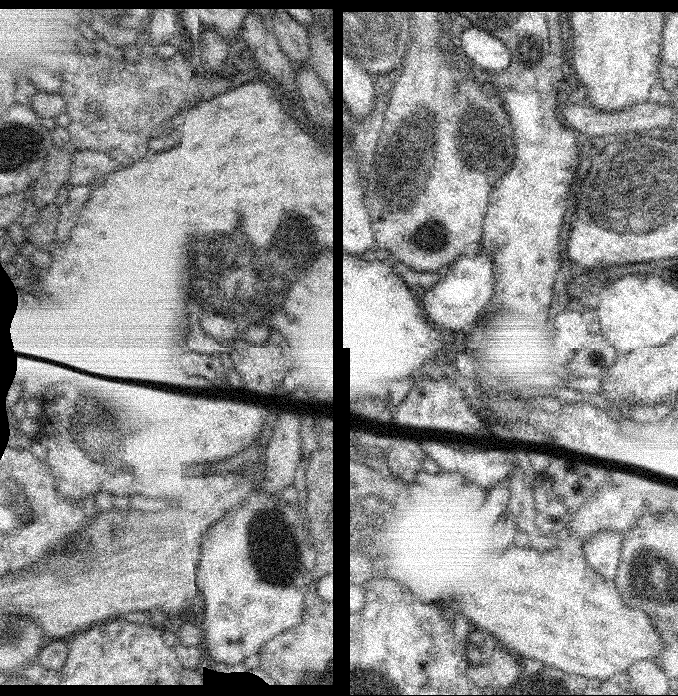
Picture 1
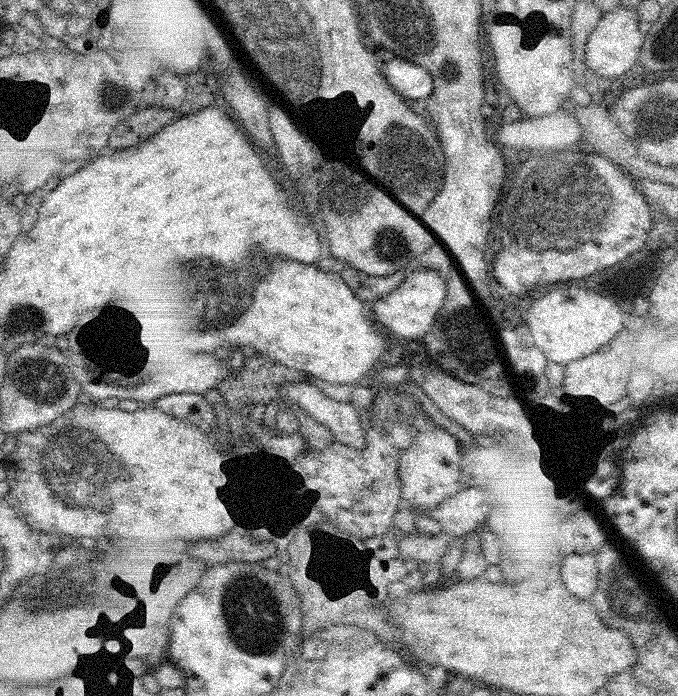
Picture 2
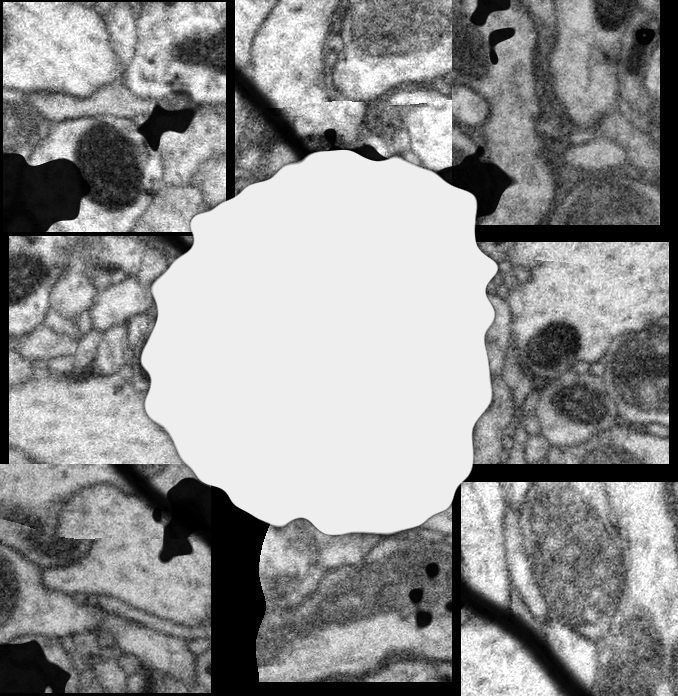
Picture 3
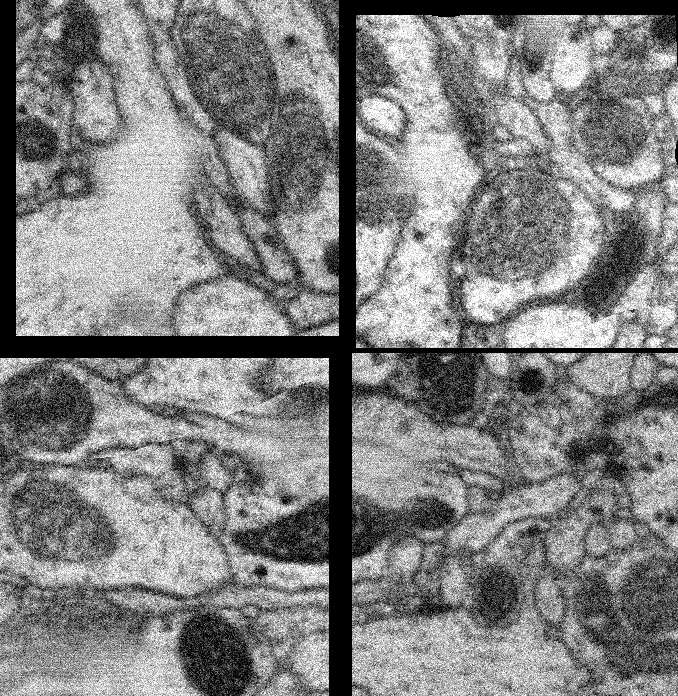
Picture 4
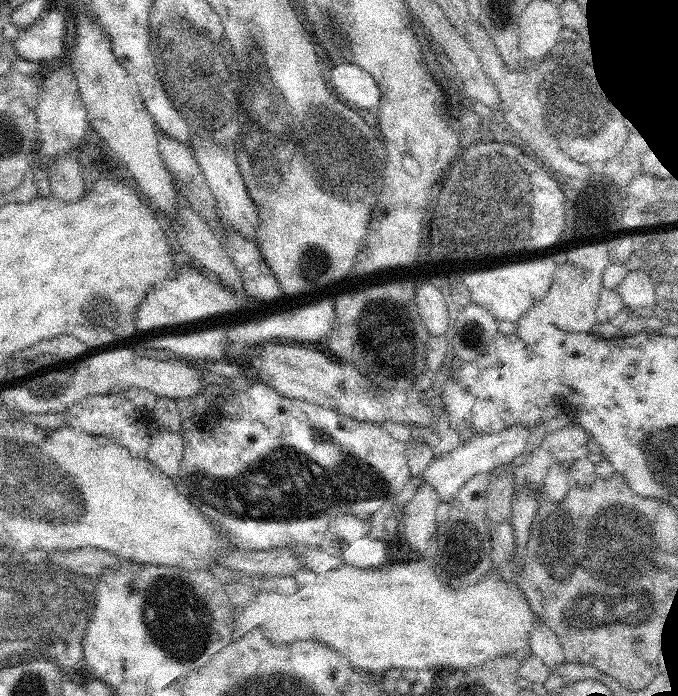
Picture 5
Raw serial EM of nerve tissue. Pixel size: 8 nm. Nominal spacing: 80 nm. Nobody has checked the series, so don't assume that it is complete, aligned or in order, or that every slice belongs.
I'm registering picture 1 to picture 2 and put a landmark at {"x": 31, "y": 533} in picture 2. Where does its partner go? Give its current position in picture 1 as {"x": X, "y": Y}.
{"x": 59, "y": 484}

